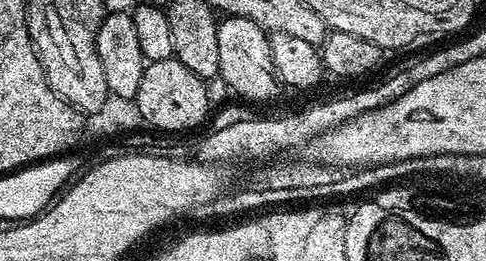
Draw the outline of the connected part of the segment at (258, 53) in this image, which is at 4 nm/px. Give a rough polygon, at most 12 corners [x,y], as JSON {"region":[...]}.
{"region":[[249,17],[218,24],[219,80],[272,101],[282,80],[272,43]]}

